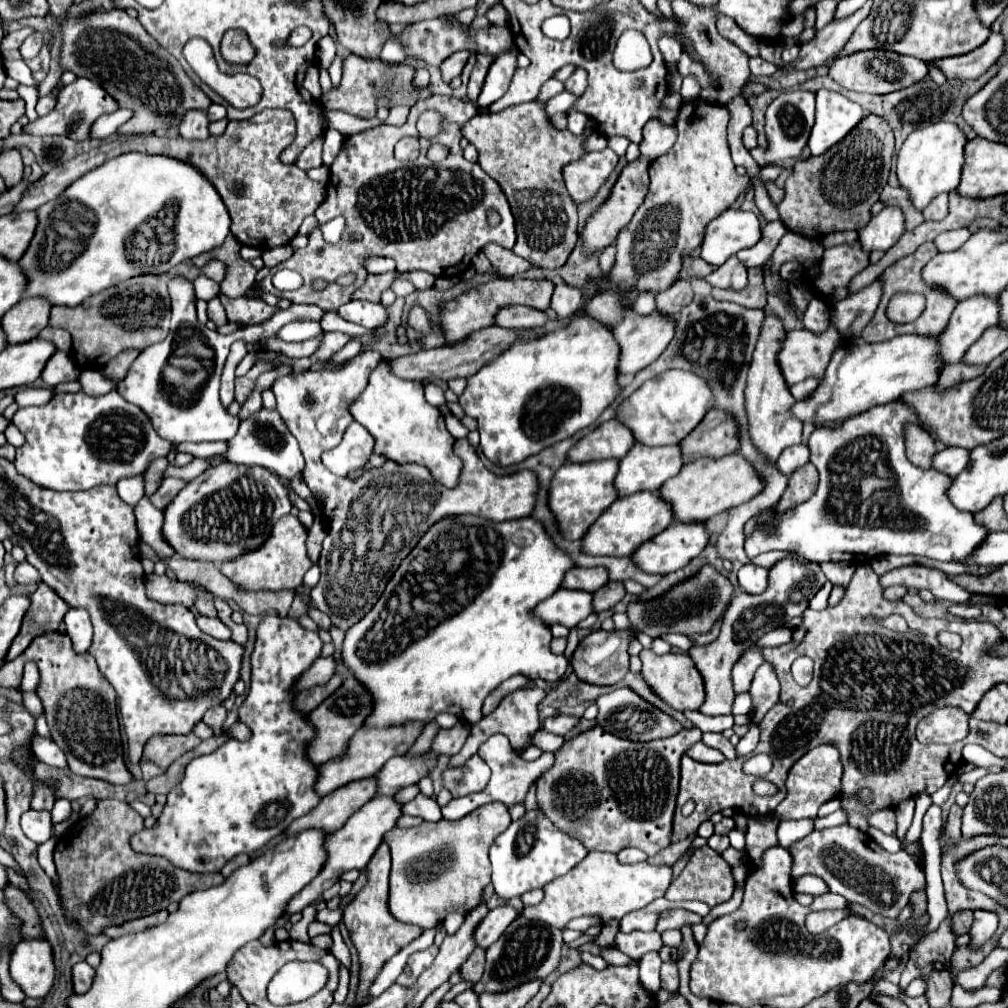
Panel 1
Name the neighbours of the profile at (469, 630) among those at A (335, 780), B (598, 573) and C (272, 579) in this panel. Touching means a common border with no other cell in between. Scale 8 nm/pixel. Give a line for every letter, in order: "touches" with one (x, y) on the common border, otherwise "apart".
A: touches (391, 726)
B: touches (564, 574)
C: apart

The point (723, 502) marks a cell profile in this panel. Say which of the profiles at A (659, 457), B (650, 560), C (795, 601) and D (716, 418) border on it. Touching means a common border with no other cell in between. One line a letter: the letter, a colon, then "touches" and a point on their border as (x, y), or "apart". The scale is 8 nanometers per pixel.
A: touches (670, 478)
B: touches (687, 522)
C: apart
D: touches (710, 457)

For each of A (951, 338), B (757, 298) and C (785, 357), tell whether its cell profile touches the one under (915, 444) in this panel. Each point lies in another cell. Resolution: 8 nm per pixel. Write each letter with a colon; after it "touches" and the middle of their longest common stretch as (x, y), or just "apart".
A: apart
B: apart
C: apart

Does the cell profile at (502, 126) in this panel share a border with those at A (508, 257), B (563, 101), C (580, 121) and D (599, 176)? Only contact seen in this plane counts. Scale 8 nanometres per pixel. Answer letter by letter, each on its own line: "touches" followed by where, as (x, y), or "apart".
A: touches (524, 258)
B: touches (546, 112)
C: touches (574, 134)
D: touches (564, 180)

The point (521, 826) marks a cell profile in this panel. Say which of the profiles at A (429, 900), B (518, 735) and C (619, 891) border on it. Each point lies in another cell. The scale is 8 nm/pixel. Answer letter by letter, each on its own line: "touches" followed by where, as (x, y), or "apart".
A: touches (489, 849)
B: apart
C: touches (566, 872)

